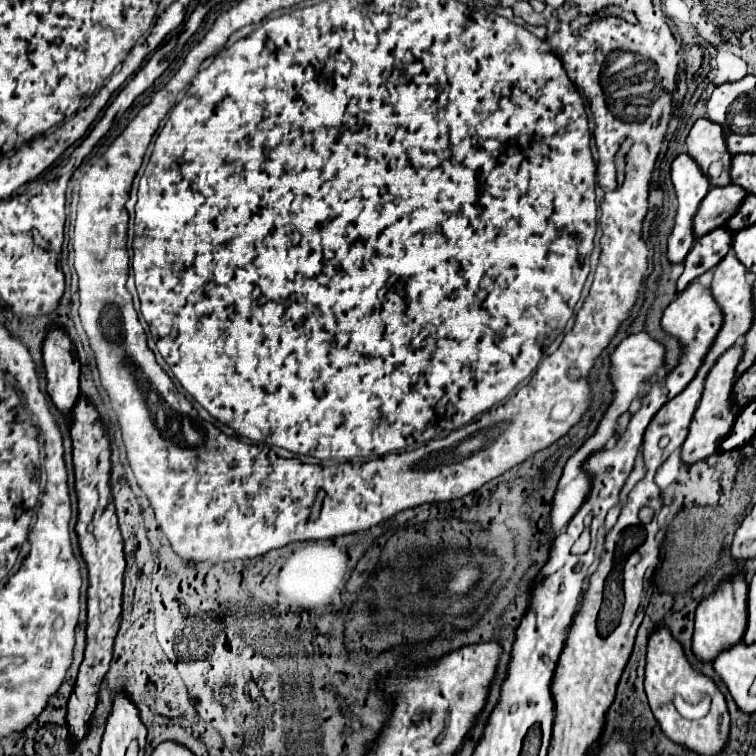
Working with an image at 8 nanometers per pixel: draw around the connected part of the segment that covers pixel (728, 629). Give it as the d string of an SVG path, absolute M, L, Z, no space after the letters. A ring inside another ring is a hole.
M736 577L732 581L724 581L722 589L714 595L700 601L696 609L696 629L692 637L692 653L698 661L712 663L722 651L736 645L744 637L746 629L746 595L748 585L744 577Z

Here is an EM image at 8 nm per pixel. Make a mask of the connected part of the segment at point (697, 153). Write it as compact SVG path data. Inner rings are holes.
M698 119L686 137L686 147L688 147L688 155L698 163L698 167L704 173L708 165L714 161L720 161L724 165L724 171L720 173L720 177L710 181L712 187L724 187L730 183L728 169L730 169L732 155L726 151L722 125L712 123L708 119Z

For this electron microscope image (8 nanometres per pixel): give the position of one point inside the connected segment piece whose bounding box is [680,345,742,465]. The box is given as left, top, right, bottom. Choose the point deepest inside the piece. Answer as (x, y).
(713, 419)

